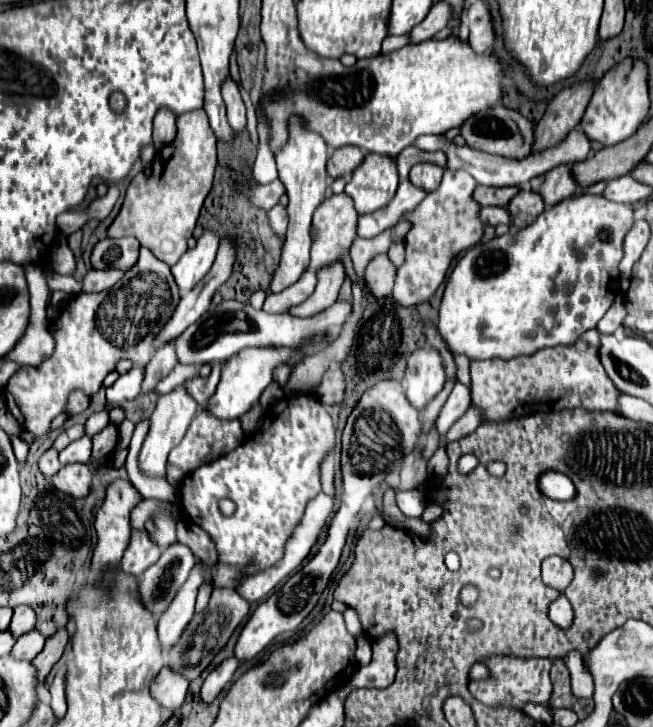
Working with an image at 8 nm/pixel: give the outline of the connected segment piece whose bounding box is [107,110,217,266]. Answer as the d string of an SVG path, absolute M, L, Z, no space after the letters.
M205 110L181 114L177 118L177 138L163 146L157 156L159 160L153 166L151 178L137 174L127 188L121 212L107 232L113 238L135 236L141 246L147 246L161 262L173 266L187 250L187 240L193 236L217 168L217 138L209 128Z

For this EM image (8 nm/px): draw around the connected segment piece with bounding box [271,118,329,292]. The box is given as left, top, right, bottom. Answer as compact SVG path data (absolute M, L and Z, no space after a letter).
M293 118L289 124L289 142L283 146L281 152L275 154L277 160L277 170L279 170L279 180L285 184L289 204L287 204L287 214L289 214L289 230L285 236L283 244L283 254L281 254L281 264L271 280L271 292L281 292L293 282L299 280L299 276L305 272L309 266L309 250L311 250L311 218L313 212L319 208L319 204L325 198L327 190L327 158L329 158L329 148L325 146L323 138L319 134L307 132L301 124L299 118Z

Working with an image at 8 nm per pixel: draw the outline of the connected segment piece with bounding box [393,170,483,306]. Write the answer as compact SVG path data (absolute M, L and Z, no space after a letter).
M445 170L439 188L435 192L431 192L429 196L425 196L425 200L413 210L413 214L405 216L413 224L413 228L409 230L409 234L405 238L405 262L397 268L397 276L395 276L393 300L397 304L401 304L401 306L415 306L415 304L421 304L421 302L429 300L433 296L433 292L437 290L437 286L443 282L451 260L459 252L465 252L467 248L471 248L473 244L477 244L479 238L483 236L483 224L477 218L479 206L471 198L475 186L477 186L477 182L467 172L463 172L463 170L457 170L457 172Z

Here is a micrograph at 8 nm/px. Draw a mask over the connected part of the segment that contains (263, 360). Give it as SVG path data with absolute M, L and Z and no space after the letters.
M251 348L241 350L231 360L223 364L221 380L217 384L215 394L209 398L205 410L219 420L237 420L241 418L261 396L261 392L271 382L271 370L279 364L291 364L293 350L279 350L279 348Z

